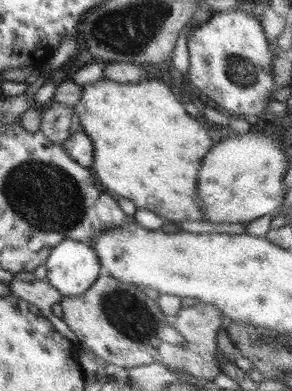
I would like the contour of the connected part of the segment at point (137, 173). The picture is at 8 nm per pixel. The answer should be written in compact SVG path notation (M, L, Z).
M102 77L93 84L85 84L84 95L73 108L80 120L80 130L93 140L94 161L91 166L96 178L109 193L127 198L137 209L148 209L165 217L171 223L202 221L201 200L197 196L197 177L203 159L216 143L211 140L208 125L203 118L191 117L163 81L149 80L119 84Z

